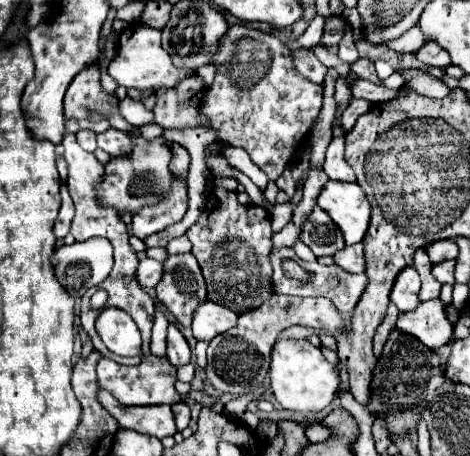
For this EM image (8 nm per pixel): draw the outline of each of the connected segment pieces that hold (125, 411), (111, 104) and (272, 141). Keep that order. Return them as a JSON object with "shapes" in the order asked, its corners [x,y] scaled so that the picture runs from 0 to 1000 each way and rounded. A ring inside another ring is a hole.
{"shapes":[[[[213,853],[209,862],[217,888],[251,919],[255,936],[285,941],[323,958],[366,958],[374,954],[374,928],[366,919],[362,888],[323,888],[323,893],[268,893],[243,875],[238,862]]],[[[191,143],[174,151],[149,182],[136,213],[136,252],[140,261],[174,265],[174,261],[187,261],[196,243],[204,243],[234,265],[234,279],[272,292],[281,274],[272,274],[255,252],[251,226],[255,221],[238,204],[226,204],[217,195],[209,143]]],[[[494,55],[472,77],[468,107],[451,121],[447,143],[460,147],[460,169],[426,221],[426,243],[443,261],[443,279],[464,292],[460,309],[519,327],[532,349],[574,388],[574,397],[587,397],[613,357],[634,340],[685,235],[685,191],[643,169],[621,129],[621,112],[591,81],[523,55]]]]}

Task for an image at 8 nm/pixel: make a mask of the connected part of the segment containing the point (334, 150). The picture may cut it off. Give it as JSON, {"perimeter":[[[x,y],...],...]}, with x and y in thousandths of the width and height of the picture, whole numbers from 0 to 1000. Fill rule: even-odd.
{"perimeter":[[[728,296],[711,300],[698,331],[694,331],[689,379],[702,393],[715,393],[715,397],[740,397],[740,401],[757,397],[757,384],[753,384],[749,366],[732,349],[732,300]]]}

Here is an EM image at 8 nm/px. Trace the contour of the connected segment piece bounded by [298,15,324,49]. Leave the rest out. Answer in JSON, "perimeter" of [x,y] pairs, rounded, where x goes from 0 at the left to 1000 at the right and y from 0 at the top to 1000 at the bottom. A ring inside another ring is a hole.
{"perimeter":[[[672,33],[672,37],[664,42],[660,59],[651,64],[651,72],[647,72],[643,81],[634,81],[634,90],[638,90],[651,107],[660,107],[664,99],[672,99],[672,94],[681,90],[685,68],[689,68],[689,37],[685,37],[685,33]]]}

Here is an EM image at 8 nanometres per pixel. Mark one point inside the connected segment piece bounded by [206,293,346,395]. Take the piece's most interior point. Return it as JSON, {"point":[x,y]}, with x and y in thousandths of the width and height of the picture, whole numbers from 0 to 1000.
{"point":[506,789]}

